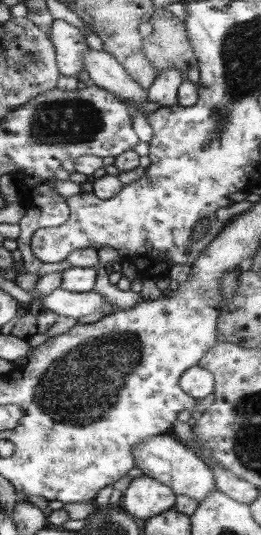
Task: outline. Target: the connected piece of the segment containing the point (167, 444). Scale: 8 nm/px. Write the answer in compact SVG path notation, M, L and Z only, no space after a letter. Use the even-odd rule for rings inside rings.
M160 435L160 437L139 442L134 448L134 456L136 466L142 470L144 475L155 478L157 482L173 488L176 495L183 495L200 503L212 491L216 491L213 470L194 451L182 445L172 435Z

